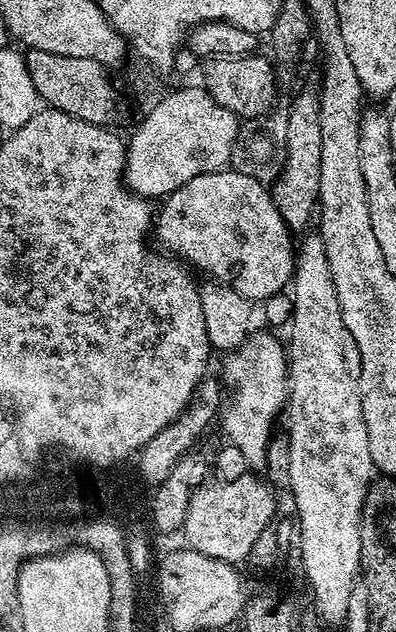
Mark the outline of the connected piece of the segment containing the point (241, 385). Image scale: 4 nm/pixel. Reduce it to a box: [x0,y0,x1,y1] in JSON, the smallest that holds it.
[221,334,289,436]

